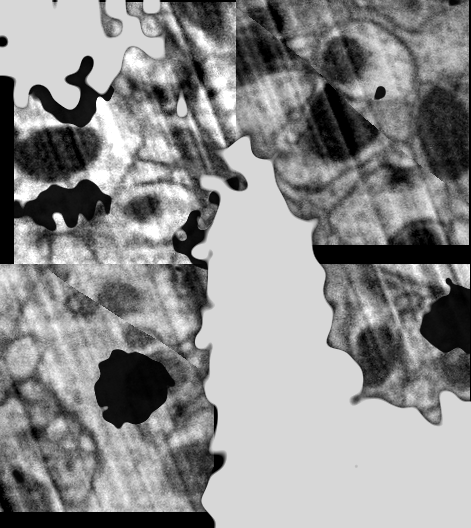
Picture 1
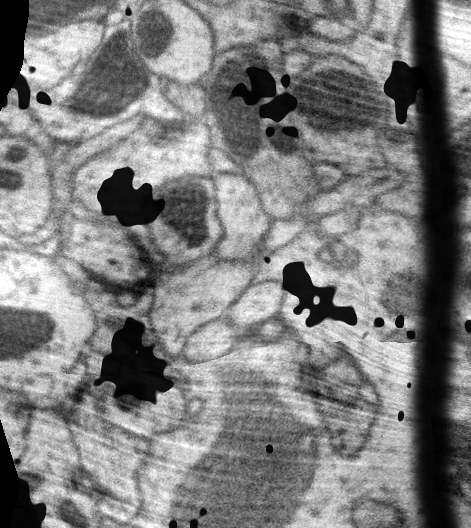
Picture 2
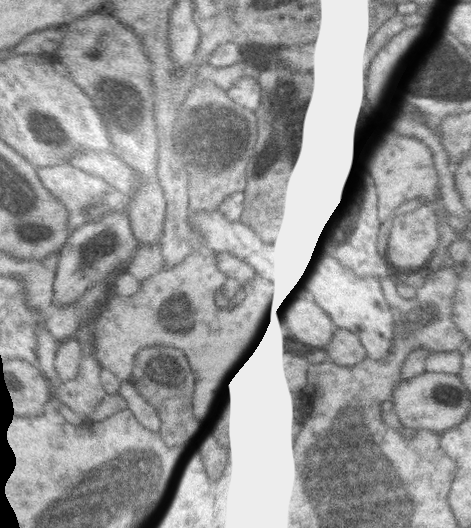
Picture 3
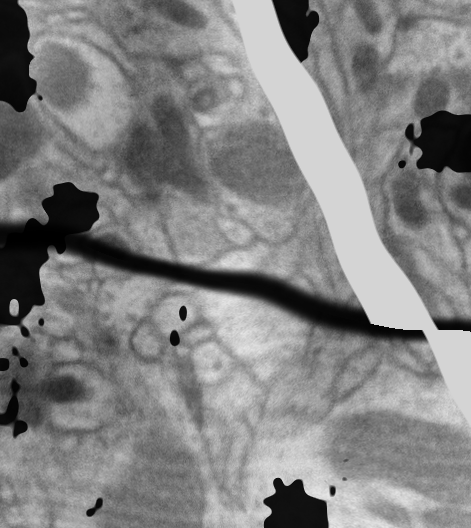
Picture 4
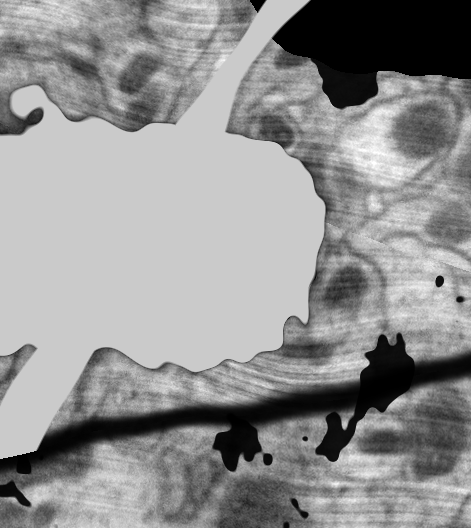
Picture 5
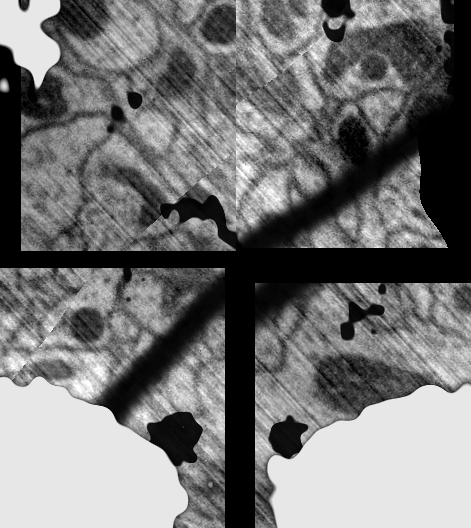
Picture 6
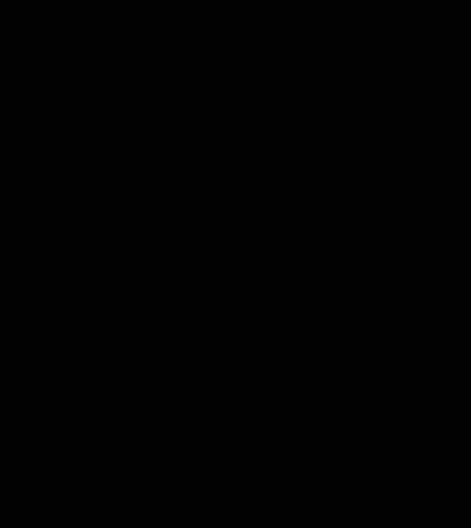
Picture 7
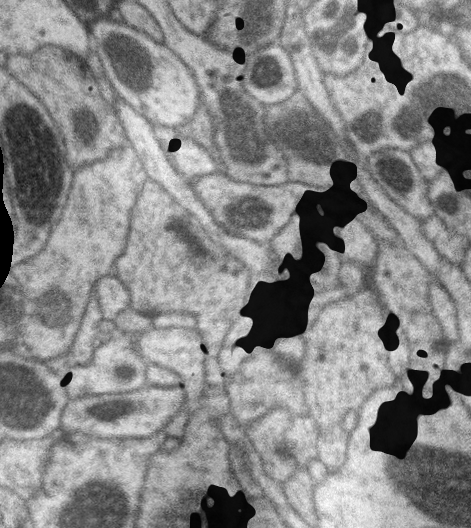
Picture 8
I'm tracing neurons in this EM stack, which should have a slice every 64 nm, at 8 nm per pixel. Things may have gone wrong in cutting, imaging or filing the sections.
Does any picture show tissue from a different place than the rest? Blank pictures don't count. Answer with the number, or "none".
none

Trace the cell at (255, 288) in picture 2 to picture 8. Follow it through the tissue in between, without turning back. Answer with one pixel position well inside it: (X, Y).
(180, 349)

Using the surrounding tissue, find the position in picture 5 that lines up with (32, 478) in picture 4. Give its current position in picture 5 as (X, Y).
(414, 526)

